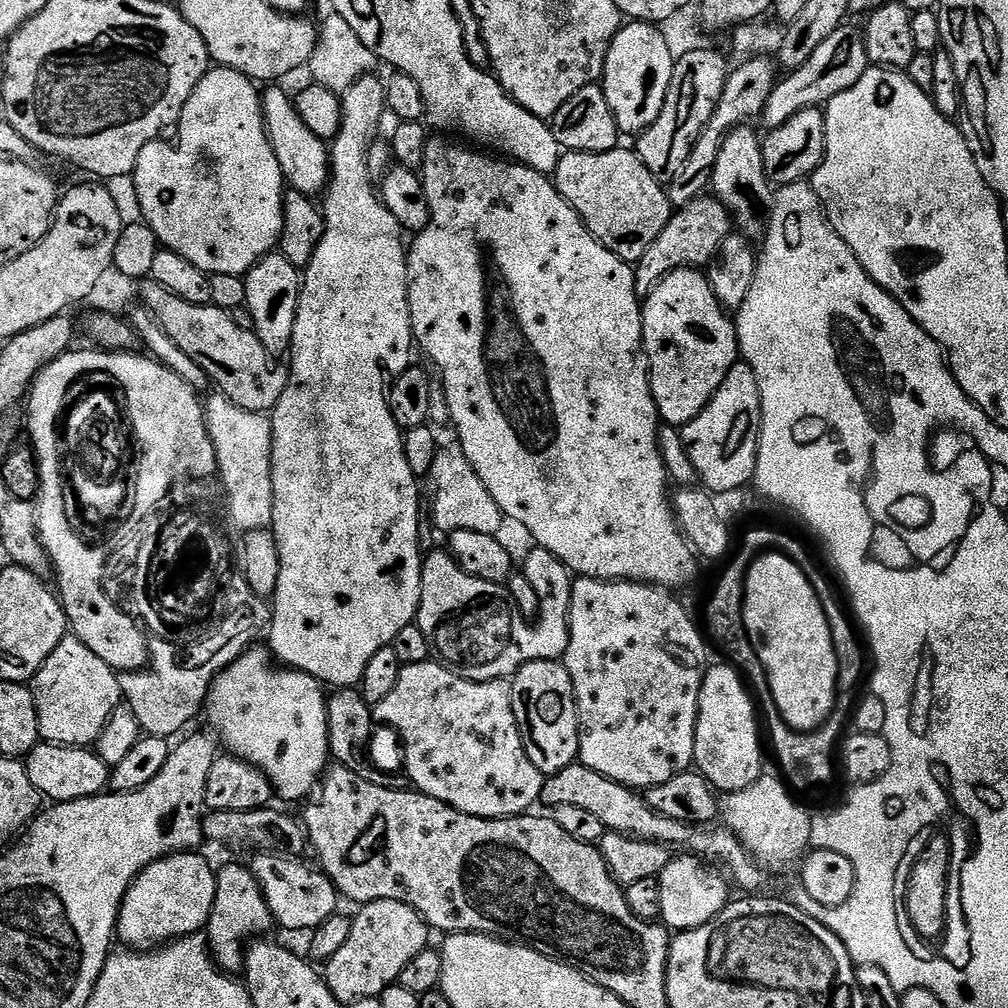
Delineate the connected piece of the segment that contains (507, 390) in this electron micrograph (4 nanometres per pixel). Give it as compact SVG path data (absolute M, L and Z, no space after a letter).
M432 138L432 139L429 139L429 142L428 142L428 145L427 145L427 146L426 146L426 158L425 158L425 159L424 159L424 166L423 166L423 169L422 169L422 179L423 179L423 181L424 181L424 189L425 189L425 190L426 190L426 202L430 202L430 216L429 216L429 218L428 218L428 225L427 225L427 226L426 226L426 227L424 227L424 229L422 229L422 230L421 230L421 231L420 231L420 232L418 232L418 233L415 233L415 236L414 236L414 239L413 239L413 240L416 240L416 241L414 241L414 242L413 242L413 244L410 244L410 247L409 247L409 248L408 248L408 249L407 249L407 254L408 254L408 301L409 301L409 302L410 302L410 318L411 318L411 319L412 319L412 334L413 334L413 337L414 337L414 340L415 340L415 343L416 343L416 344L417 344L417 345L418 345L418 348L419 348L419 351L420 351L420 348L421 348L421 350L422 350L422 351L424 351L424 352L425 352L425 354L426 354L426 355L428 355L428 356L429 356L429 358L430 358L430 359L432 359L432 360L433 360L433 362L434 362L434 363L436 363L436 366L434 366L434 368L435 368L435 371L436 371L436 372L437 372L437 373L439 373L439 375L440 375L440 379L441 379L441 380L442 380L442 382L443 382L443 383L444 383L444 384L445 384L445 396L446 396L446 402L448 402L448 403L449 403L449 408L450 408L450 414L451 414L451 415L452 415L452 418L451 418L451 423L450 423L450 424L451 424L451 427L452 427L452 428L454 428L454 427L456 427L456 432L457 432L457 434L458 434L458 435L456 435L456 436L457 436L457 437L458 437L458 441L459 441L459 443L460 443L460 445L461 445L461 446L462 446L462 450L464 450L464 451L465 451L465 452L466 452L466 456L467 456L467 457L468 457L468 459L469 459L469 460L470 460L470 465L471 465L471 466L473 466L473 468L474 468L474 473L476 473L476 474L478 474L478 478L480 478L480 479L481 479L481 480L482 480L482 486L486 486L486 490L488 490L488 491L489 491L489 492L490 492L490 495L491 495L491 497L492 497L492 498L494 498L494 500L495 500L495 502L497 502L497 504L498 504L498 506L499 506L499 507L500 507L500 508L501 508L501 510L502 510L502 512L503 512L503 514L504 514L504 516L509 516L509 517L510 517L510 518L514 518L514 519L515 519L515 521L519 521L519 522L522 522L522 526L526 526L526 527L527 527L527 529L529 529L529 530L530 530L530 534L532 534L532 535L533 535L533 536L534 536L534 538L535 538L535 539L536 539L536 542L537 542L537 545L539 545L539 547L542 547L542 548L545 548L545 549L546 549L546 550L550 550L550 554L554 554L554 555L555 555L555 556L556 556L556 557L557 557L557 558L558 558L558 559L560 559L560 560L561 560L561 562L563 562L563 564L564 564L564 565L565 565L565 566L566 566L566 567L567 567L567 568L568 568L568 570L569 570L569 572L571 572L571 573L573 573L573 574L575 574L575 575L576 575L576 576L577 576L577 577L580 577L580 578L587 578L587 579L590 579L590 580L611 580L611 581L613 581L613 582L615 582L615 581L618 581L618 580L631 580L631 581L633 581L633 582L639 582L639 583L641 583L641 584L654 584L654 585L656 585L656 587L658 587L658 588L663 588L663 589L665 589L665 590L677 590L677 589L676 589L676 588L684 588L684 587L686 587L686 586L687 586L687 584L688 584L688 583L690 583L690 582L691 582L691 580L692 580L692 579L694 579L694 578L695 578L695 576L696 576L696 563L698 563L698 557L697 557L697 555L696 555L696 553L695 553L695 551L694 551L694 549L693 549L693 547L692 547L692 545L691 545L691 544L689 544L689 543L688 543L688 541L687 541L687 540L685 540L685 539L684 539L684 534L683 534L683 532L681 532L681 530L680 530L680 523L679 523L679 522L677 522L677 521L676 521L676 514L675 514L675 511L674 511L674 504L673 504L673 501L672 501L672 500L671 500L671 499L670 499L670 492L669 492L669 496L668 496L668 488L669 488L669 489L670 489L670 481L669 481L669 478L668 478L668 472L667 472L667 471L666 471L666 469L664 469L664 463L663 463L663 462L662 462L662 454L661 454L661 453L660 453L660 429L661 429L661 427L662 427L662 421L661 421L661 418L660 418L660 412L659 412L659 411L658 411L658 409L656 409L656 399L655 399L655 398L654 398L654 394L653 394L653 393L652 393L652 381L651 381L651 379L650 379L650 373L649 373L649 370L648 370L648 353L647 353L647 352L645 352L645 350L644 350L644 318L643 318L643 315L642 315L642 300L641 300L641 297L638 297L638 296L636 296L636 294L635 294L635 274L634 274L634 272L633 272L633 269L634 269L634 268L633 268L633 265L632 265L632 264L631 264L631 263L629 263L629 261L627 261L627 260L623 260L623 259L622 259L622 258L618 258L618 257L617 257L617 256L615 256L615 255L614 255L614 254L613 254L613 253L612 253L612 252L611 252L611 251L610 251L610 249L609 249L609 248L607 248L607 247L606 247L606 246L602 246L602 245L601 245L601 244L599 244L599 242L598 242L598 241L596 241L596 240L595 240L595 238L594 238L594 237L592 237L592 236L591 236L591 235L590 235L590 234L589 234L589 232L588 232L588 229L587 229L587 228L585 228L585 227L584 227L584 223L583 223L583 222L581 222L581 220L580 220L580 216L579 216L579 215L578 215L578 213L576 213L576 211L575 211L575 210L574 210L574 209L573 209L573 208L571 208L571 206L569 206L569 204L567 204L567 203L566 203L566 202L565 202L565 200L564 200L564 198L563 198L563 196L561 196L561 194L560 194L560 192L559 192L559 190L557 190L557 188L556 188L556 185L555 185L555 183L553 183L553 181L552 181L552 180L551 180L551 179L549 179L549 177L548 177L548 176L547 176L547 175L545 175L545 173L542 173L542 172L536 172L536 171L534 171L534 169L533 169L533 168L528 168L528 167L526 167L526 165L525 165L525 164L518 164L518 163L515 163L515 162L509 162L509 161L508 161L508 160L507 160L507 159L504 159L504 158L493 158L493 157L492 157L492 156L491 156L491 155L488 155L488 154L485 154L485 153L484 153L484 152L483 152L483 151L480 151L480 152L481 152L481 153L480 153L480 152L471 152L471 150L470 150L470 149L468 149L468 148L459 148L459 146L458 146L458 145L456 145L456 144L451 144L451 142L450 142L450 141L448 141L448 140L451 140L451 139L448 139L448 138L440 138L440 139L444 139L444 140L436 140L436 138Z

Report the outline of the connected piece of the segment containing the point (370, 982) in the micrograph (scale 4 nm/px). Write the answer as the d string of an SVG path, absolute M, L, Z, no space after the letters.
M379 900L373 904L363 905L357 912L360 913L351 917L350 939L342 945L342 950L338 950L338 954L334 954L334 958L326 962L328 988L334 994L334 998L338 998L344 1006L350 1006L364 996L380 997L390 985L399 981L402 970L406 970L406 962L410 962L410 958L418 958L418 954L430 944L428 925L416 911L402 902Z

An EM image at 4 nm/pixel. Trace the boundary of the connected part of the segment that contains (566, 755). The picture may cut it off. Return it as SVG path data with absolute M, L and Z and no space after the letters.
M535 660L521 664L511 681L512 709L530 762L545 778L577 763L580 754L580 723L576 717L576 695L568 669L560 660Z

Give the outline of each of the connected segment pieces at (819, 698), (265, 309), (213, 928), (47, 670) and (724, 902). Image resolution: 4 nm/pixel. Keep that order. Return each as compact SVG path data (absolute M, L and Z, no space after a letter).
M765 551L748 568L748 576L744 579L744 631L754 646L759 666L764 667L761 669L763 675L768 677L768 689L774 698L774 706L778 706L785 722L796 732L812 732L815 728L821 728L836 707L838 658L826 610L822 610L822 602L818 602L818 594L810 578L783 552Z
M269 254L244 276L246 305L254 318L255 334L271 356L280 358L291 349L296 311L300 301L301 269L295 268L287 258Z
M228 864L224 869L219 869L216 872L214 906L210 910L206 929L208 951L211 952L216 965L229 974L239 973L244 967L244 940L263 937L271 928L274 928L272 911L252 874L251 867Z
M71 634L65 635L62 642L42 662L42 666L32 677L30 687L34 694L34 706L38 710L38 730L40 731L41 741L50 744L61 744L67 748L88 748L95 745L98 734L102 734L102 726L114 714L114 710L121 704L120 677L115 668L106 666L90 646L82 643L78 637Z
M676 854L669 859L667 866L658 877L662 900L660 920L669 929L676 932L688 932L692 928L706 926L706 922L710 922L728 905L730 902L729 881L715 870L717 871L715 867L709 866L703 859L692 854Z

